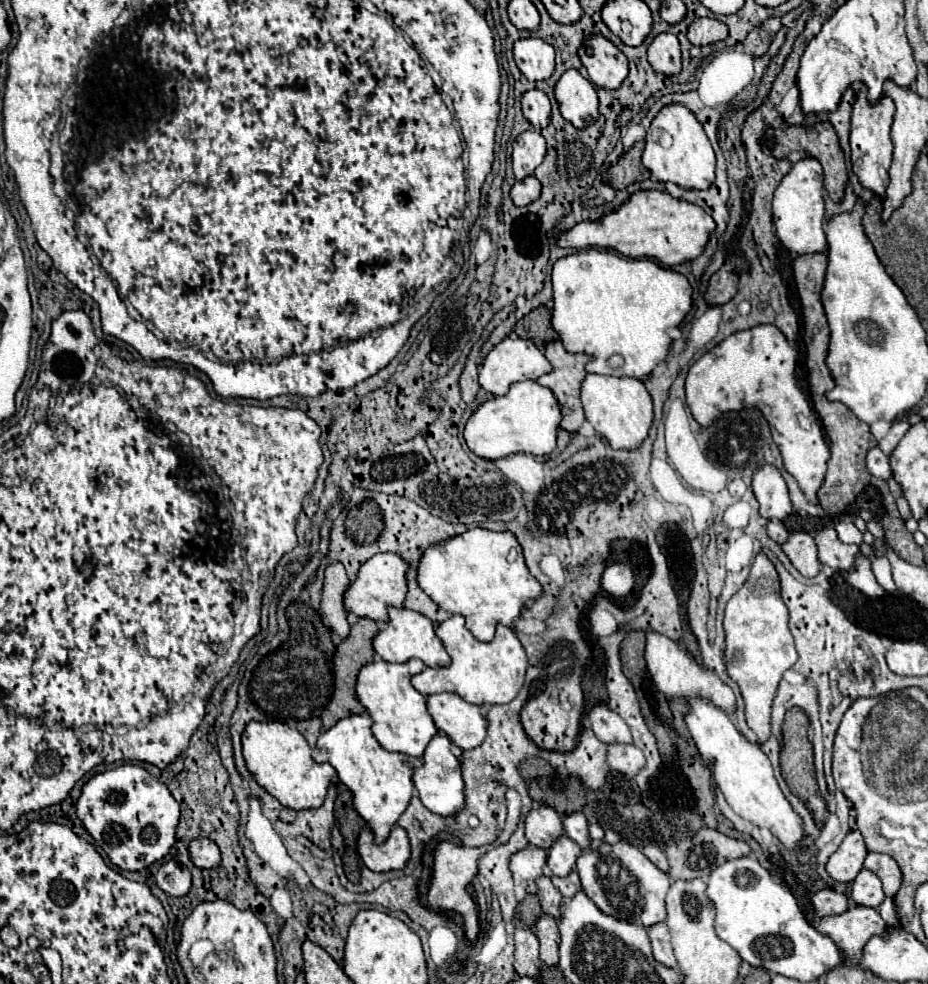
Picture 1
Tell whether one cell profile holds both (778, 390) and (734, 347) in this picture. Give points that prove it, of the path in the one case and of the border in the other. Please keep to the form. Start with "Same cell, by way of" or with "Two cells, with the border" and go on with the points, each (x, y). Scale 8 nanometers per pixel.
Same cell, by way of (767, 382)

